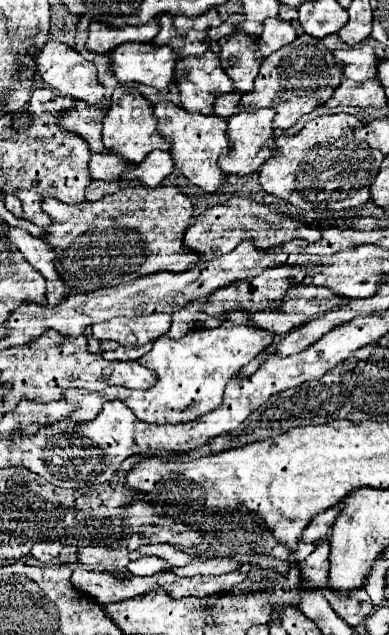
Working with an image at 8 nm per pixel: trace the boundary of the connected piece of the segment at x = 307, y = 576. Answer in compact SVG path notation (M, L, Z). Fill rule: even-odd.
M322 542L304 562L298 562L298 570L302 572L304 588L324 588L326 586L328 566L330 566L328 552L330 552L328 542Z

